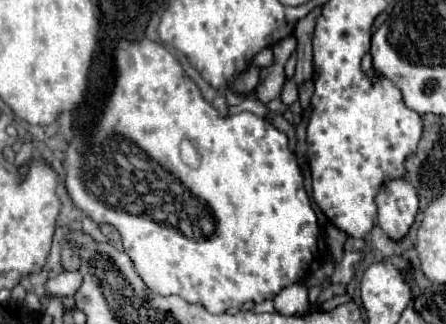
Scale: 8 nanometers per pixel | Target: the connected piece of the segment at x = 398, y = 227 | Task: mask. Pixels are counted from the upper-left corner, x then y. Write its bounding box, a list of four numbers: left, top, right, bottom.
[375,177,419,241]

